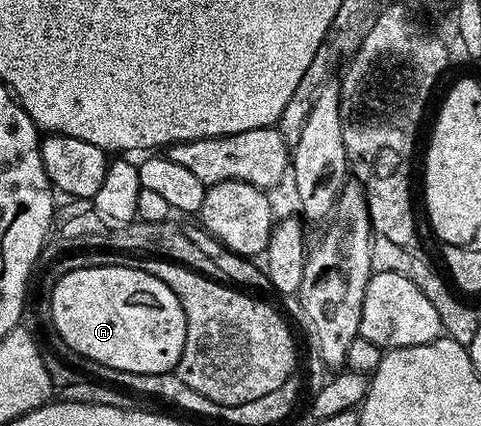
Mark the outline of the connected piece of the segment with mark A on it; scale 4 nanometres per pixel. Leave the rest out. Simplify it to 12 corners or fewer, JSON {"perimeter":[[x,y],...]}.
{"perimeter":[[126,266],[76,268],[52,324],[84,360],[172,372],[185,311]]}

